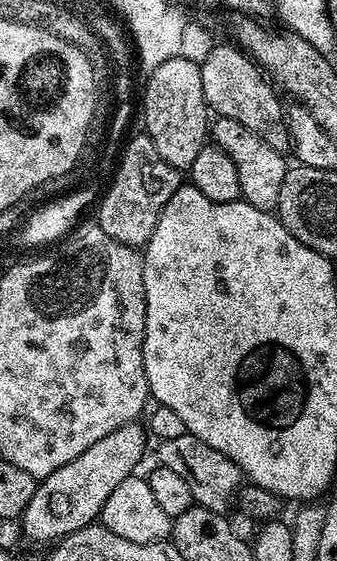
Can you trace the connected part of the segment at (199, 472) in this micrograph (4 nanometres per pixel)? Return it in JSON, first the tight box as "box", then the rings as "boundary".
{"box":[156,434,243,514],"boundary":[[[188,434],[183,438],[167,438],[160,441],[156,447],[156,463],[160,467],[179,474],[179,478],[183,478],[183,482],[187,482],[196,507],[222,514],[228,513],[228,508],[231,508],[243,484],[243,473],[238,464],[231,462],[231,458],[227,458],[227,454],[219,454],[219,450],[215,450],[215,446],[207,446],[207,442]]]}

